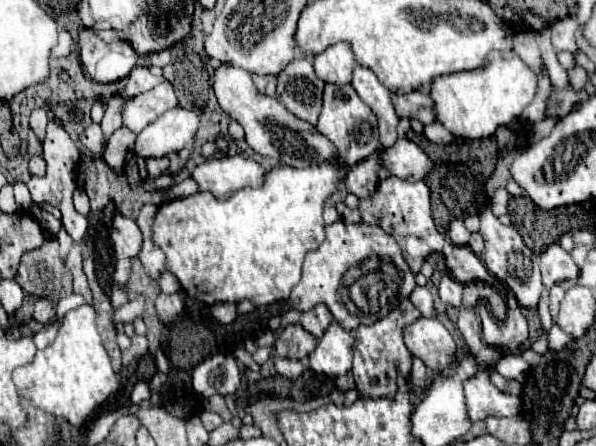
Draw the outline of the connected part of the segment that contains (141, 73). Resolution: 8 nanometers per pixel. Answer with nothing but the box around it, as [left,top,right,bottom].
[122,66,158,96]

